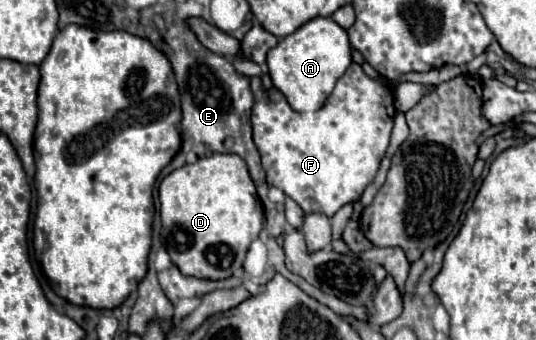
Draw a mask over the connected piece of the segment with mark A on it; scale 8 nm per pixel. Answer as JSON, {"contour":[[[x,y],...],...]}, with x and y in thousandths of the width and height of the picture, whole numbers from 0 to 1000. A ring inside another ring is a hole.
{"contour":[[[588,50],[573,62],[498,156],[498,197],[509,250],[532,279],[535,303],[562,332],[591,326],[606,309],[629,232],[647,209],[655,179],[659,168],[647,91],[618,50]]]}

